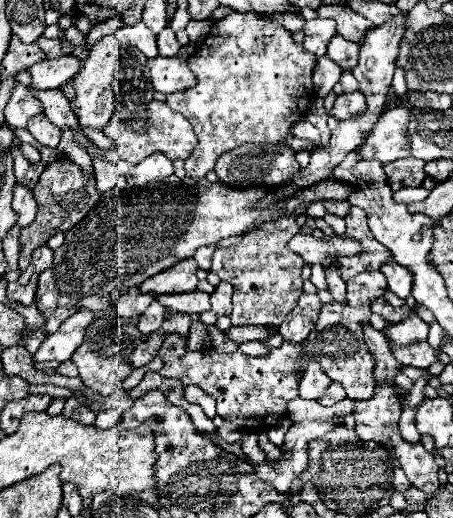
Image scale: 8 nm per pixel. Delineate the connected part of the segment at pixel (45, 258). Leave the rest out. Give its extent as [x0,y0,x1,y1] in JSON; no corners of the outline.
[19,245,53,285]

